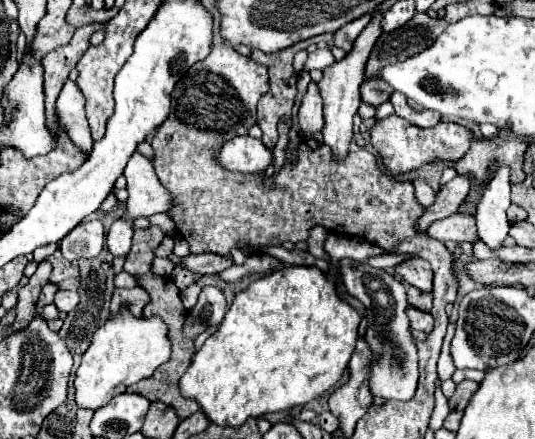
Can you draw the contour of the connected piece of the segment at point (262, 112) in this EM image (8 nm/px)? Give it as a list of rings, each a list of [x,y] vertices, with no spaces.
[[[320,34],[320,36],[310,38],[310,40],[306,40],[306,42],[298,42],[298,44],[290,46],[290,48],[284,48],[284,50],[276,52],[276,54],[264,54],[262,50],[256,50],[256,48],[252,50],[252,54],[250,54],[252,60],[258,62],[258,64],[264,64],[264,66],[268,68],[268,74],[270,74],[270,90],[260,98],[260,102],[258,102],[258,116],[256,116],[256,122],[258,122],[258,126],[260,126],[262,132],[264,132],[262,142],[264,142],[266,148],[272,150],[272,148],[276,146],[276,142],[278,142],[276,126],[278,126],[280,118],[292,114],[292,106],[294,106],[294,98],[296,98],[296,80],[298,80],[298,78],[294,76],[294,70],[292,70],[292,58],[294,58],[294,54],[296,54],[298,50],[304,50],[304,48],[312,46],[312,44],[330,42],[330,40],[332,40],[332,34]]]

